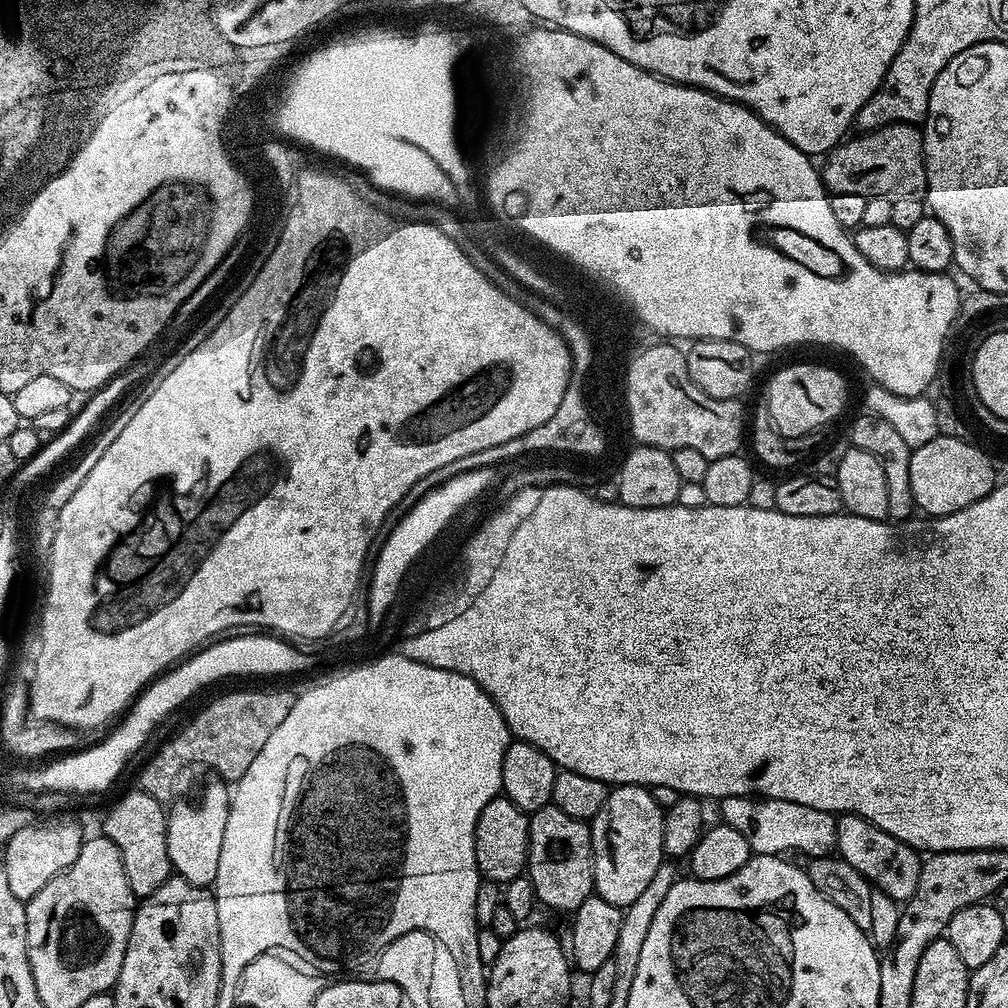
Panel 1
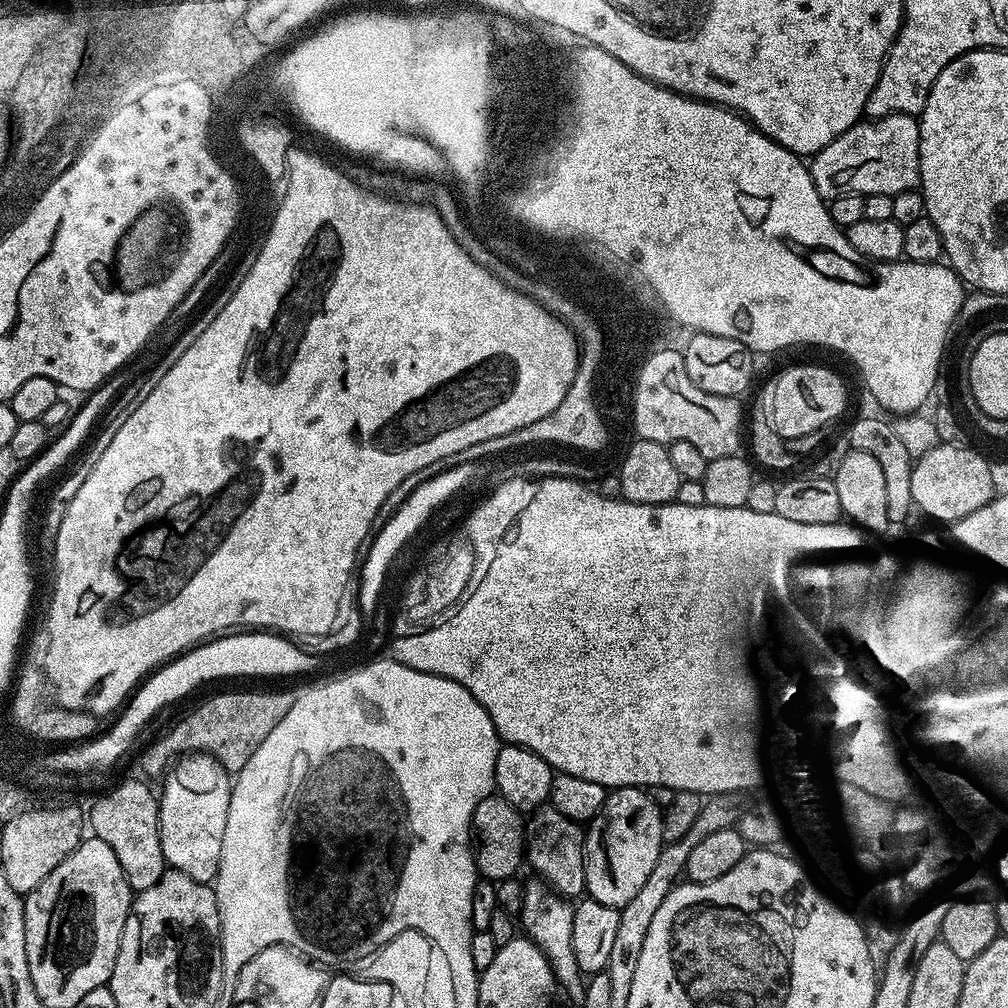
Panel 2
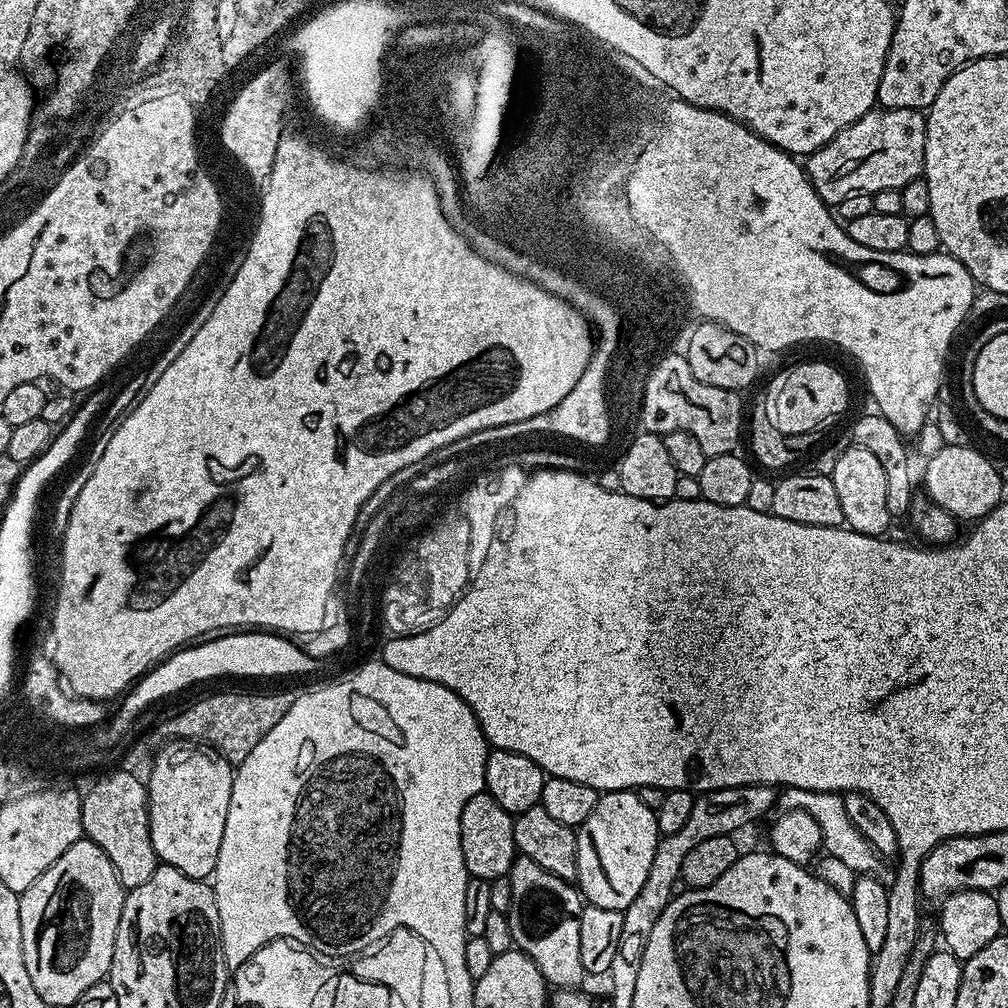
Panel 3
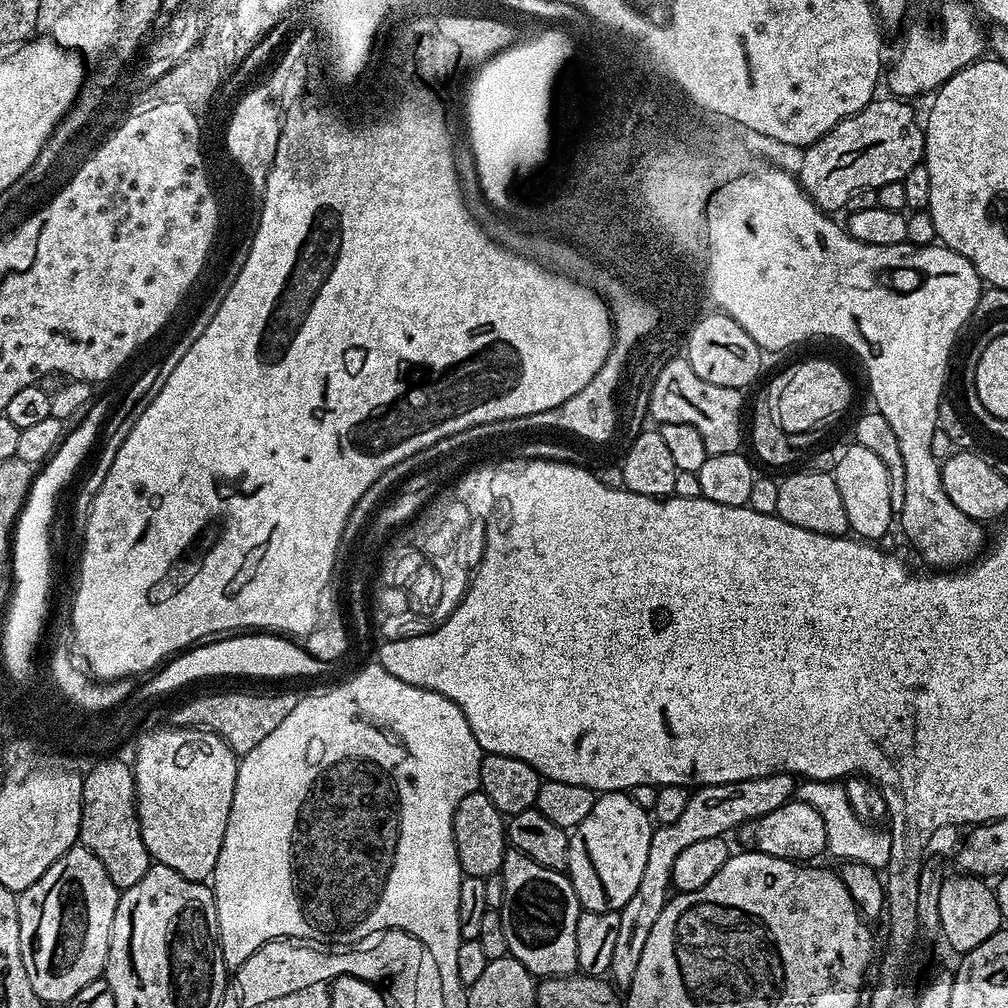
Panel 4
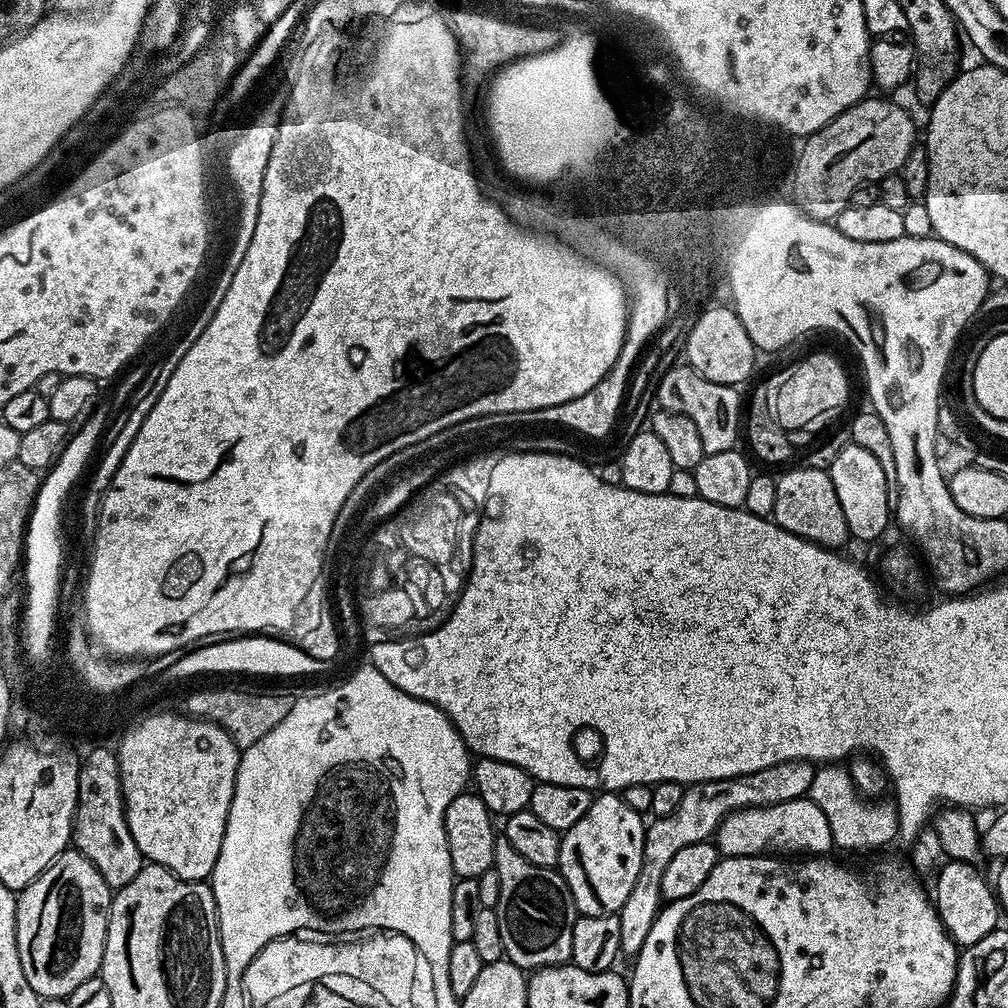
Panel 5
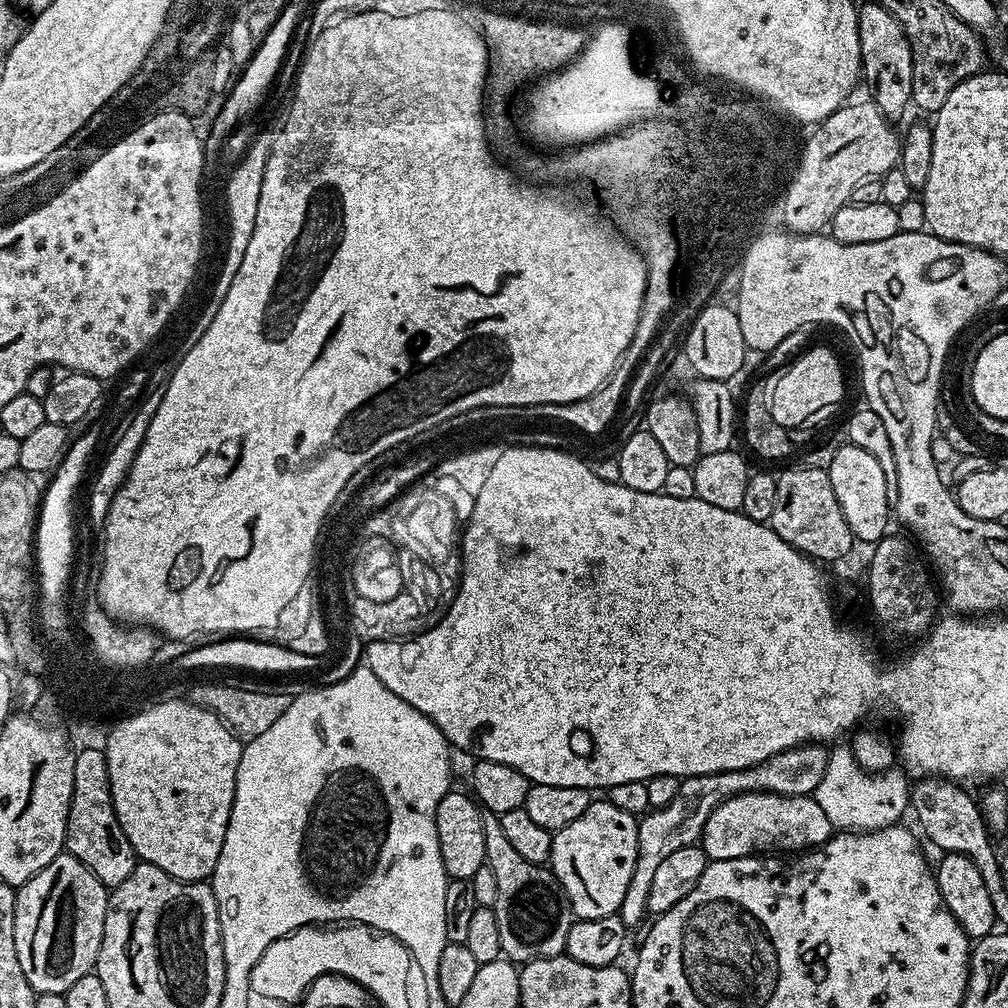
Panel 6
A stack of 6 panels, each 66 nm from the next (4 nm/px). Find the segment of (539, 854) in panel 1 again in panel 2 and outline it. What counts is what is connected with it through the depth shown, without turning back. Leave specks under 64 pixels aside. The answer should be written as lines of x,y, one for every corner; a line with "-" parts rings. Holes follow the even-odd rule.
551,806
533,808
526,820
524,843
527,863
532,863
532,868
536,871
533,873
537,877
543,878
556,892
567,898
580,898
586,892
584,886
584,833
585,829
577,821
566,818
566,814
558,814
558,810

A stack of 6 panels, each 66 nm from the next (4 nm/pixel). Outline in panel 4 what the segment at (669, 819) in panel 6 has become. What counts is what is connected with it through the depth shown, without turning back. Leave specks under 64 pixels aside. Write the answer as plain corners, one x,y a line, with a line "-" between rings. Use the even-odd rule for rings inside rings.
776,772
773,776
759,776
753,780
743,780
733,784
706,784
697,787
689,795
686,810
682,810
682,818
678,818
678,822
660,824
653,831
650,858
646,862
646,874
642,878
640,889
630,903
619,911
620,933
618,942
614,945
614,958
610,969
611,979
617,985
631,985
638,970
638,962
642,962
642,950
646,950
646,938
650,938
650,930
654,930
654,922
658,922
669,899
672,867
678,854
682,854
686,846
694,846
694,842
724,836
731,828
739,829
778,810
797,795
797,787
797,777
787,772

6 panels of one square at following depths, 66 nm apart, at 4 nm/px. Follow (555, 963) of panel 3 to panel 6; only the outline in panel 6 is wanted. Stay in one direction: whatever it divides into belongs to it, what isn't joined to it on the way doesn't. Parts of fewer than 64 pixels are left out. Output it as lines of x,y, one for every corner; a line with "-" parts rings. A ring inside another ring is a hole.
483,811
482,816
487,856
485,863
498,887
492,909
498,918
502,954
516,964
561,955
574,919
561,884
549,867
528,862
515,850
502,831
497,813

